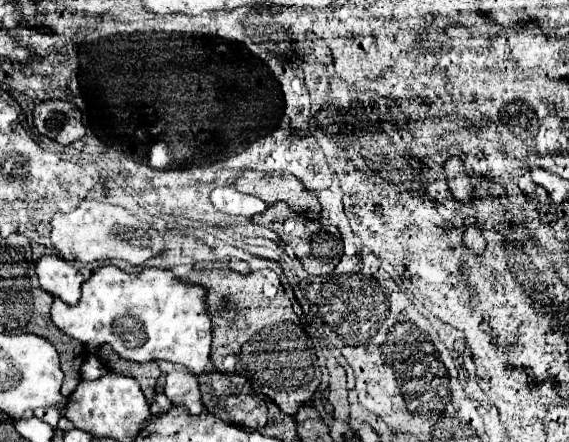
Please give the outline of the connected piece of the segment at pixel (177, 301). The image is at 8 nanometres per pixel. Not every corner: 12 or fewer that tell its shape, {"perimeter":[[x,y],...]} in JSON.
{"perimeter":[[92,273],[54,325],[130,361],[212,373],[204,289]]}

